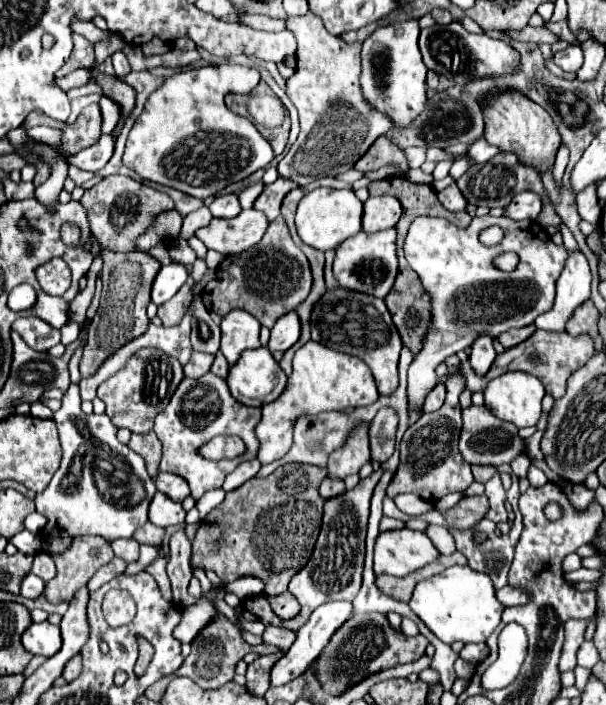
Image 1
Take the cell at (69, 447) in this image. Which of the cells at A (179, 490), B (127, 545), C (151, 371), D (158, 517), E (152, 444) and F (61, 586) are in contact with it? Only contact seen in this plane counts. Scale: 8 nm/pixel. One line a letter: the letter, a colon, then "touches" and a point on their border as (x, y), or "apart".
A: touches (155, 485)
B: touches (120, 537)
C: touches (111, 420)
D: touches (148, 506)
E: touches (143, 460)
F: touches (93, 535)

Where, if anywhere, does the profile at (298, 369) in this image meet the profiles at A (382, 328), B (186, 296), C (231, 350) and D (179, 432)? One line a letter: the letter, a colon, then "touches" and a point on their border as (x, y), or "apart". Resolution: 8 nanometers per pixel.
A: touches (331, 348)
B: apart
C: apart
D: touches (256, 434)

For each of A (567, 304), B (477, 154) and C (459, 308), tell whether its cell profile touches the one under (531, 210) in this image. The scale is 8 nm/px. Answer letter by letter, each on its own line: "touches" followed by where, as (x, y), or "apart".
A: apart
B: apart
C: touches (519, 220)

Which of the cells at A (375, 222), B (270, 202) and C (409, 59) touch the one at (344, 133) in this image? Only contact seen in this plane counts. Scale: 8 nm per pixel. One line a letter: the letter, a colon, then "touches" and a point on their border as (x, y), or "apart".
A: apart
B: touches (291, 180)
C: touches (362, 90)

